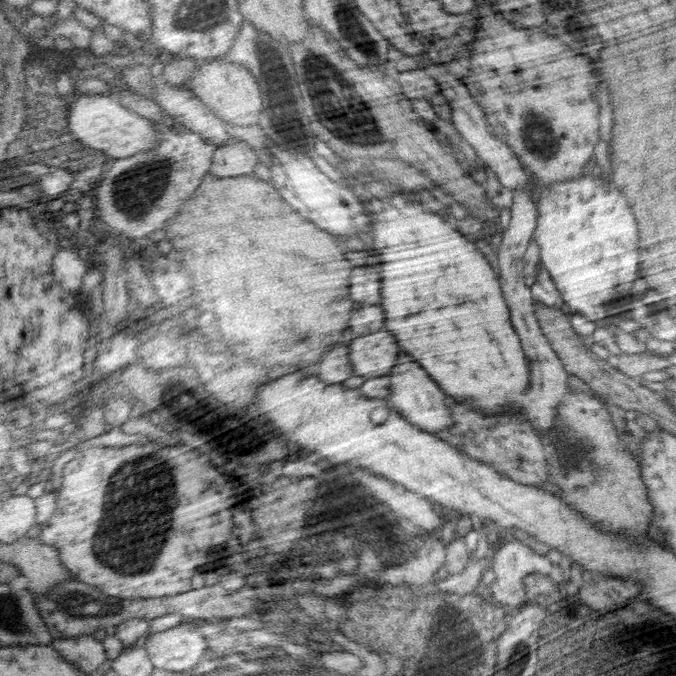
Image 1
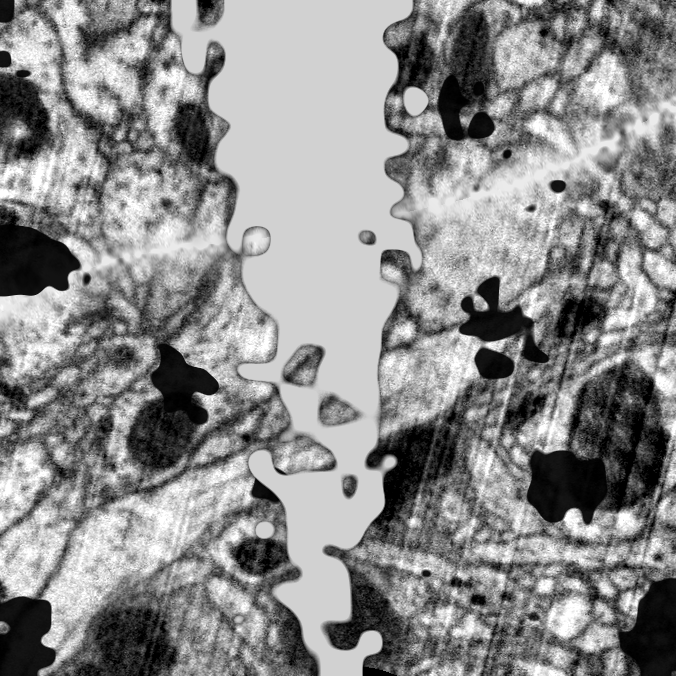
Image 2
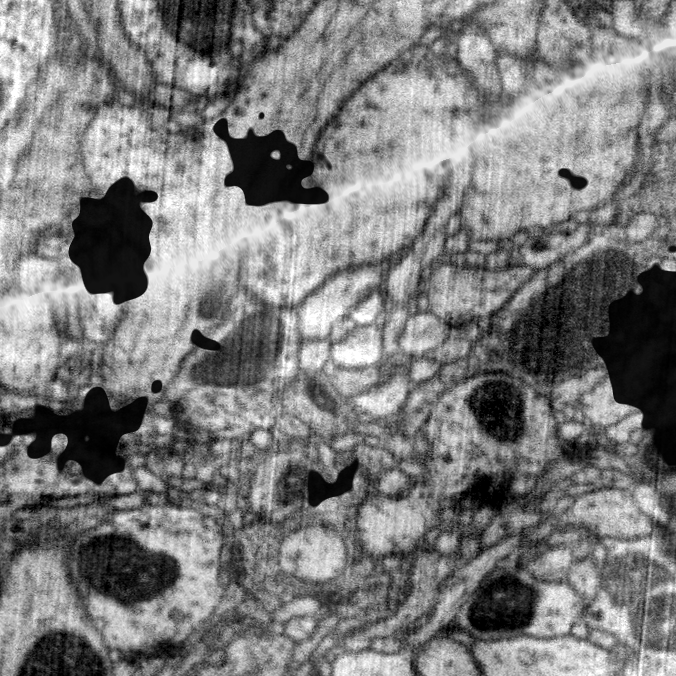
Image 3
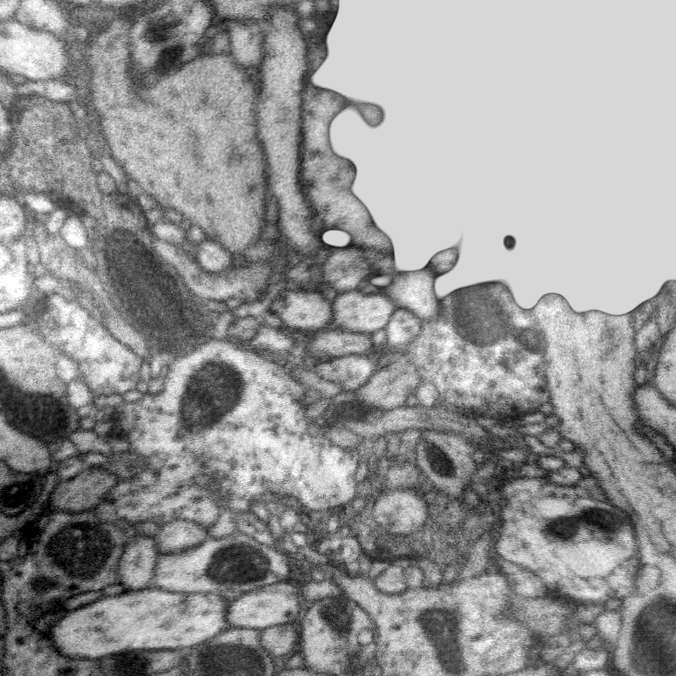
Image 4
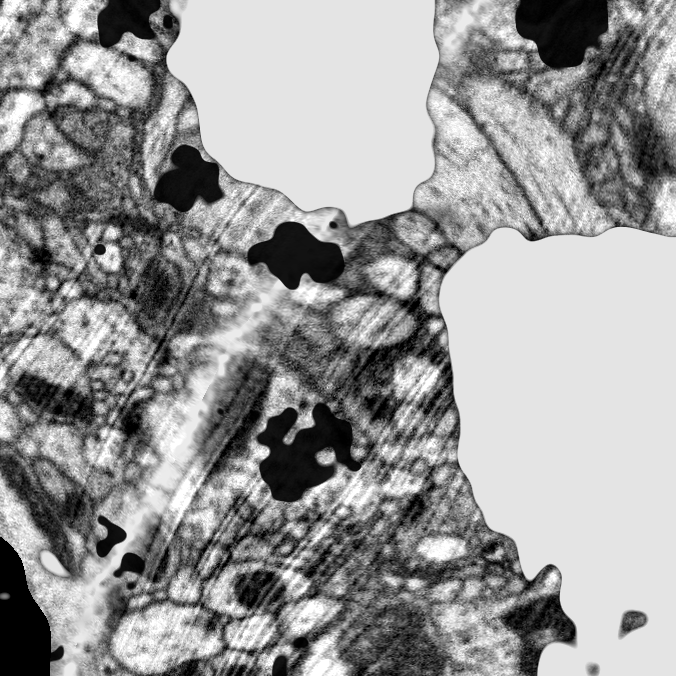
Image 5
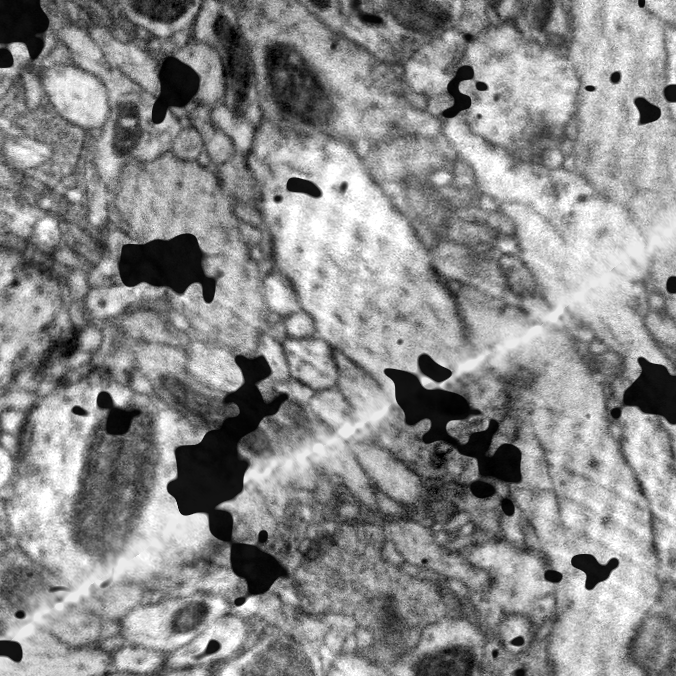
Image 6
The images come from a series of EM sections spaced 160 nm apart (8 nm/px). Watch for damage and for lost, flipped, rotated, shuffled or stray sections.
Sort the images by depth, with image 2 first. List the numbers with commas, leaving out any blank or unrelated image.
2, 1, 6, 5, 4, 3

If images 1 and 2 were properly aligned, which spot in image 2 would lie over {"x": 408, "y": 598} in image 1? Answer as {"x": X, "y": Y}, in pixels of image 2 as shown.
{"x": 379, "y": 540}

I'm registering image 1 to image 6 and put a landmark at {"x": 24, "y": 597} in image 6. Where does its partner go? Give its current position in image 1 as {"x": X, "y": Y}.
{"x": 50, "y": 596}

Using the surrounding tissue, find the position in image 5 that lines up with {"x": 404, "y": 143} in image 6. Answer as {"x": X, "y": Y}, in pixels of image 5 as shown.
{"x": 493, "y": 100}

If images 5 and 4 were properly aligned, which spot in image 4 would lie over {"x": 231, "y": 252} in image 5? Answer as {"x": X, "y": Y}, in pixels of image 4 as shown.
{"x": 206, "y": 257}

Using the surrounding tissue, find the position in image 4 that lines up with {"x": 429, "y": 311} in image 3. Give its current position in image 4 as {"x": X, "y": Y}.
{"x": 278, "y": 287}

